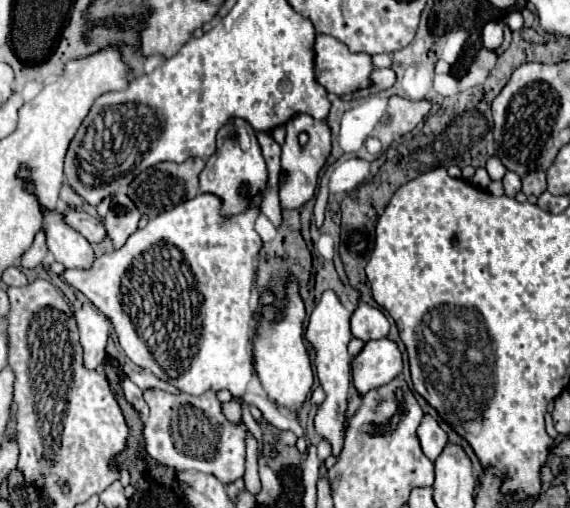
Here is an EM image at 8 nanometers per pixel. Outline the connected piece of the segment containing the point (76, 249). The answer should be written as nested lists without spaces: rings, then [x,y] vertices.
[[[63,206],[43,212],[43,232],[47,238],[47,248],[55,254],[55,260],[65,268],[89,268],[93,264],[91,244],[65,222]]]

